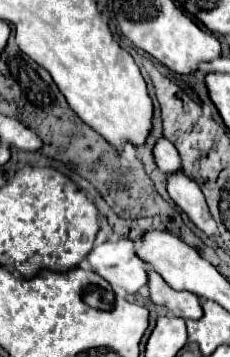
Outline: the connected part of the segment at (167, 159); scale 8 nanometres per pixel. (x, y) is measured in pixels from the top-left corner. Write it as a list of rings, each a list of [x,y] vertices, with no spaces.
[[[166,138],[158,140],[158,144],[154,148],[154,158],[156,158],[158,168],[164,174],[174,174],[174,172],[178,172],[182,168],[182,158],[180,158],[178,150]]]

